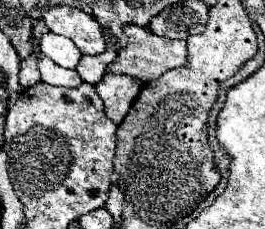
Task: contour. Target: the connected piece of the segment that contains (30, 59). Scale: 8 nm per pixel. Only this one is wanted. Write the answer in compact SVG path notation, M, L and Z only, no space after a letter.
M34 53L20 61L20 75L18 77L20 77L22 89L28 89L28 87L40 83L40 71L36 67L36 55Z

